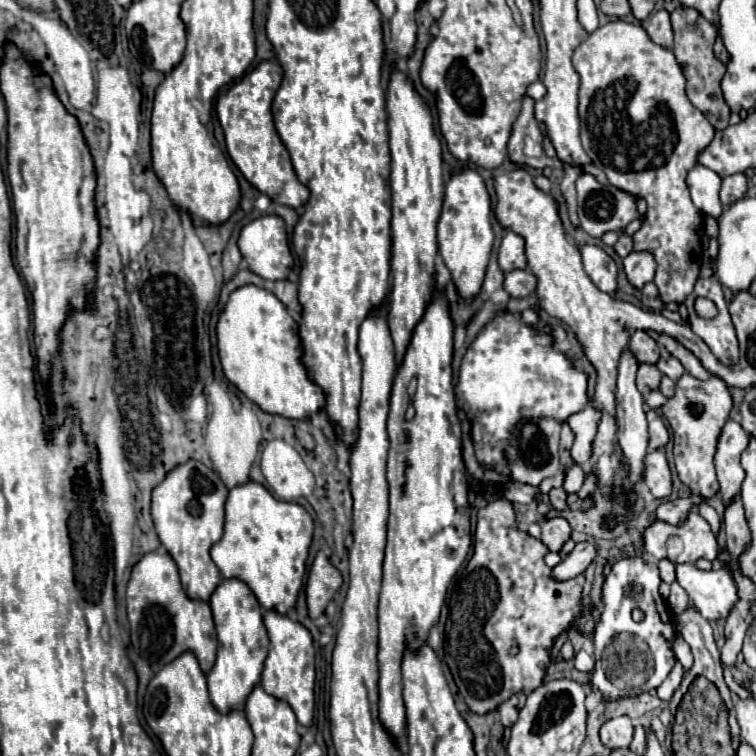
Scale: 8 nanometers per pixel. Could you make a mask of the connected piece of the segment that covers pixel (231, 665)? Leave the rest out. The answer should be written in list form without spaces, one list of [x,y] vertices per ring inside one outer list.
[[[224,578],[210,596],[210,608],[214,612],[218,632],[218,658],[212,670],[206,674],[210,700],[220,712],[242,710],[250,688],[260,682],[262,666],[270,646],[266,628],[262,624],[262,606],[246,582],[236,578]]]

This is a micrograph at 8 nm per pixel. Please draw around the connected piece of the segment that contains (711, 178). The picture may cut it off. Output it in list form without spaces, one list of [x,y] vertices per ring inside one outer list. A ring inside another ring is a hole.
[[[696,164],[686,176],[686,184],[690,188],[694,206],[698,210],[702,210],[704,214],[718,218],[722,212],[722,204],[718,200],[718,190],[720,190],[722,178],[714,170],[710,170],[702,164]]]

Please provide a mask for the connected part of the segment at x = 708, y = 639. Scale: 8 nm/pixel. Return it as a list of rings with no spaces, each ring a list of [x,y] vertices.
[[[688,608],[686,612],[682,612],[680,616],[678,616],[678,620],[676,620],[676,624],[678,624],[678,632],[682,634],[682,638],[690,644],[690,648],[692,648],[692,656],[694,656],[694,666],[692,666],[692,670],[684,676],[684,680],[682,680],[678,690],[674,692],[674,696],[672,696],[672,702],[670,702],[670,710],[672,710],[672,714],[676,712],[676,706],[680,704],[684,692],[688,690],[688,686],[690,686],[690,682],[696,678],[696,676],[706,676],[710,682],[714,682],[716,686],[718,686],[718,690],[720,690],[720,694],[722,694],[722,698],[724,698],[724,702],[726,702],[726,706],[728,706],[728,712],[730,712],[730,730],[732,730],[732,742],[734,742],[734,748],[738,748],[738,744],[740,744],[740,726],[738,726],[738,722],[736,722],[736,712],[734,712],[734,704],[732,704],[732,700],[730,700],[730,690],[728,690],[728,686],[726,686],[726,682],[724,682],[724,676],[722,676],[722,664],[720,664],[720,650],[718,650],[718,646],[716,646],[716,642],[714,642],[714,636],[712,636],[712,628],[710,628],[710,624],[708,624],[708,620],[704,620],[694,608]]]

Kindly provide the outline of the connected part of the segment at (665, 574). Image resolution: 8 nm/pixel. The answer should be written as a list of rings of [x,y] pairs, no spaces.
[[[660,560],[658,568],[660,568],[660,578],[662,578],[666,584],[672,584],[672,582],[676,580],[676,576],[674,576],[674,564],[672,564],[670,560]]]

